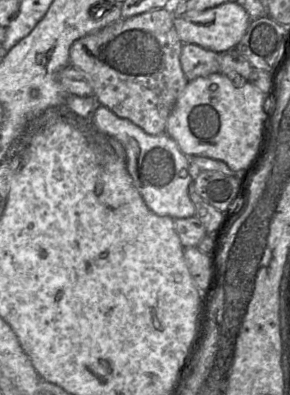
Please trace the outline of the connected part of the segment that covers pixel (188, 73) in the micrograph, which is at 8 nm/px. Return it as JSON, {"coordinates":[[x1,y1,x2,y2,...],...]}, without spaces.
{"coordinates":[[197,44,182,46,180,63,188,82,219,72,219,54]]}

